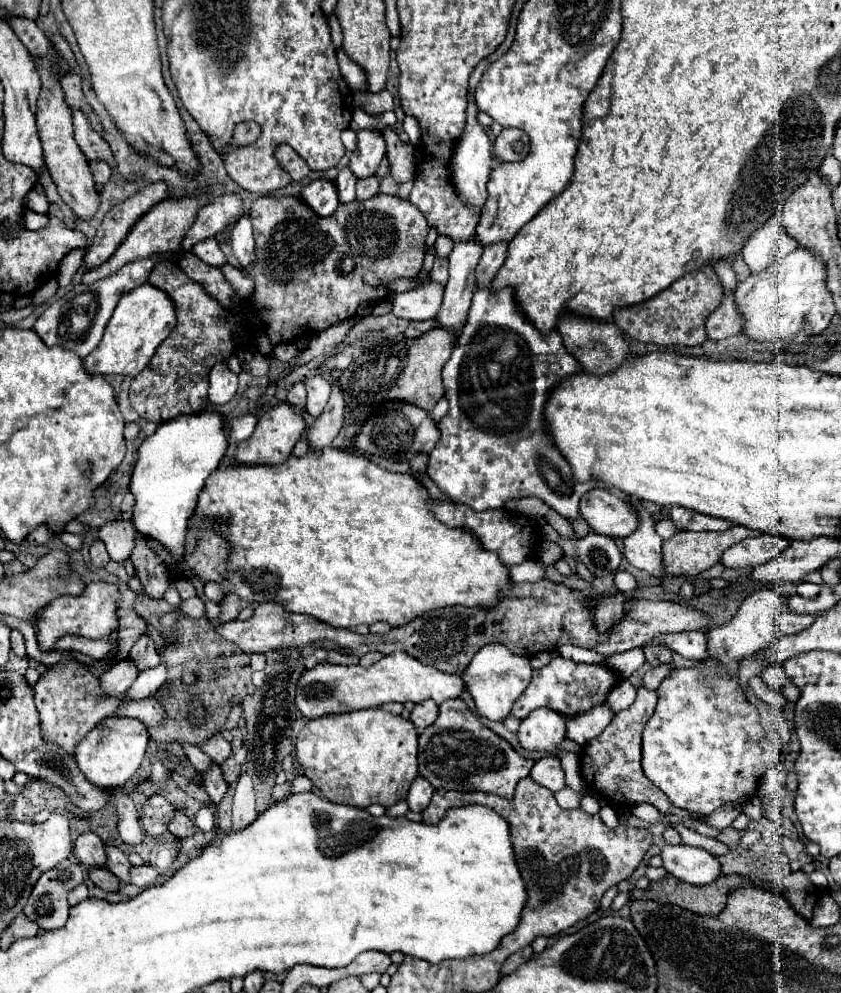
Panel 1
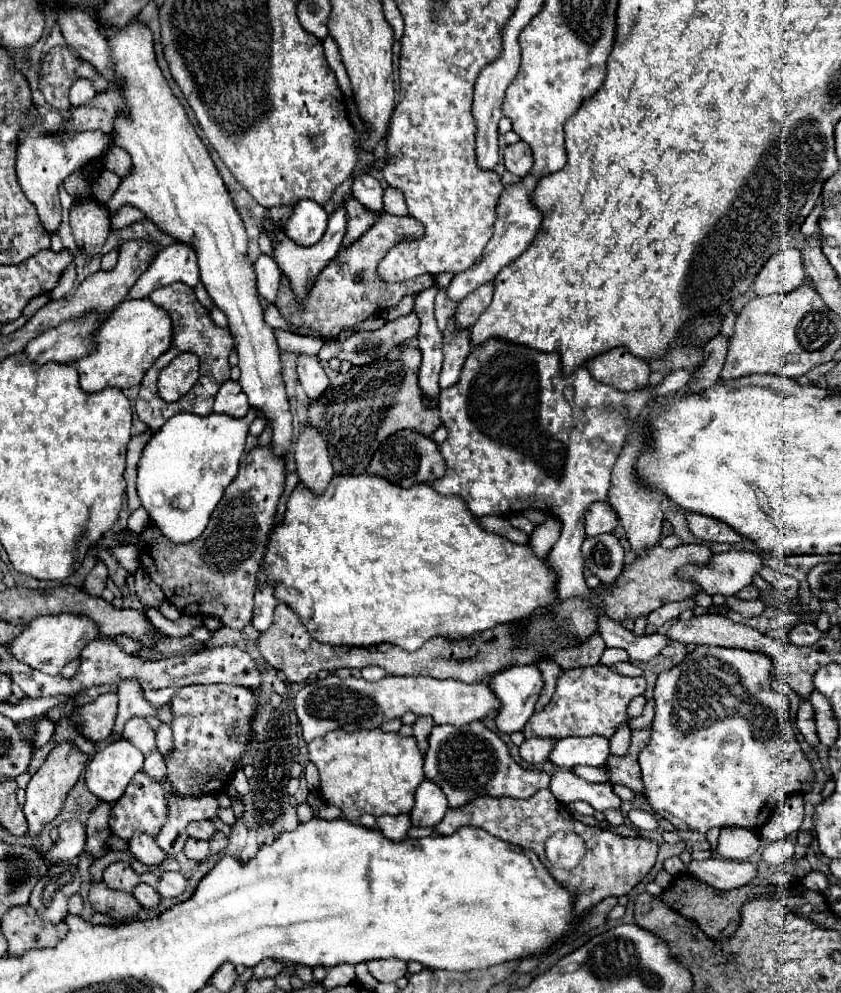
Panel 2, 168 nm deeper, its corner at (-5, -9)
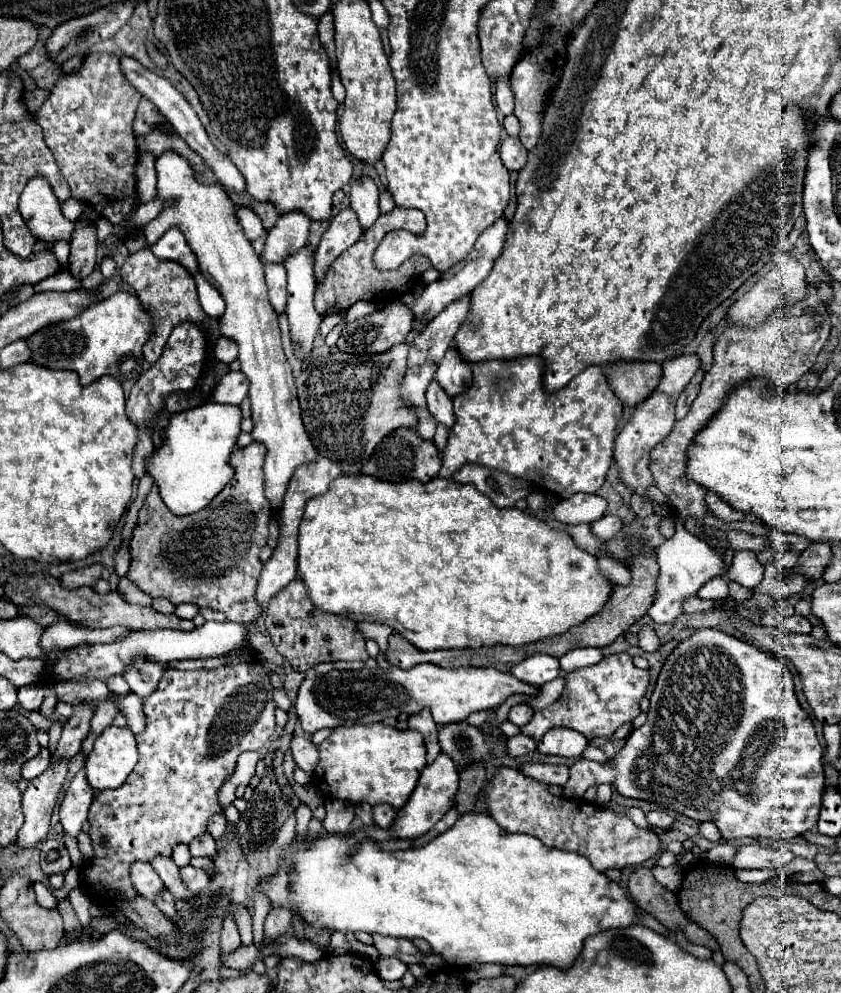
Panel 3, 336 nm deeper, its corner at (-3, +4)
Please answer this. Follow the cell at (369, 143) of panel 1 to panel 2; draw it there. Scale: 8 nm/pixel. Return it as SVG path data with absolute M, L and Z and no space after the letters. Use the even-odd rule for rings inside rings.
M358 176L352 184L352 194L356 200L360 200L366 208L380 212L382 210L382 186L374 176Z

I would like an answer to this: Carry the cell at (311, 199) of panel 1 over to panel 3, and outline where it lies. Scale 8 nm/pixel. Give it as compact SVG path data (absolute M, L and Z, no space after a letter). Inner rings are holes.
M304 213L280 215L278 223L268 231L264 249L260 253L262 263L284 263L308 241L310 219Z

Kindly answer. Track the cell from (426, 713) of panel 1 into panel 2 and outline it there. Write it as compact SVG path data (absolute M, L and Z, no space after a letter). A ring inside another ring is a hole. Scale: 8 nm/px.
M420 716L414 722L414 738L418 740L418 748L422 752L426 752L426 748L428 748L428 736L430 736L432 726L434 726L434 720L430 716Z

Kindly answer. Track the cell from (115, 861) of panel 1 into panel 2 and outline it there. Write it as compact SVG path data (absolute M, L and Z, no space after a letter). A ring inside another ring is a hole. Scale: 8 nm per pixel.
M140 882L140 884L136 884L136 888L132 890L132 894L134 894L134 898L144 906L144 908L152 908L152 906L156 906L158 902L160 902L160 896L154 892L154 888L150 886L150 884L146 884L146 882Z

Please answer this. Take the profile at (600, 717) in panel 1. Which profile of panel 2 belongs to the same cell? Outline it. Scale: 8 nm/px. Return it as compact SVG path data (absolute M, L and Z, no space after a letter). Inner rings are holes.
M604 736L588 738L560 738L554 746L550 762L560 768L572 770L576 766L604 766L610 754L610 744Z

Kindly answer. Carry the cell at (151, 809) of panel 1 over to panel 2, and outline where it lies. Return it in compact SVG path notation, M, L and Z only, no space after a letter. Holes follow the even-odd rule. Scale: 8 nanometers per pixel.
M210 820L190 822L190 826L188 826L188 834L194 836L194 838L200 838L200 840L208 840L214 832L216 832L216 828L214 828L214 824Z

